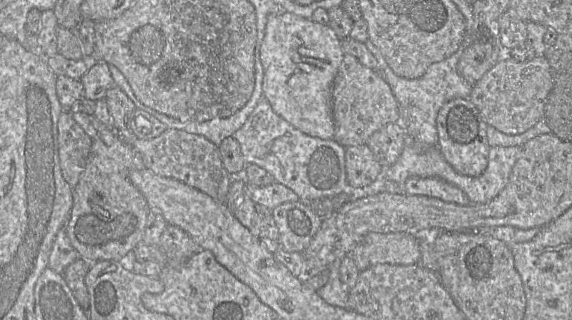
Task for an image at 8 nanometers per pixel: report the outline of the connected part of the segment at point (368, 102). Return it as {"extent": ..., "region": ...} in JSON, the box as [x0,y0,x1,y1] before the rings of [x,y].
{"extent":[332,54,399,147],"region":[[[345,54],[332,86],[334,140],[343,147],[365,145],[370,136],[389,123],[399,121],[398,102],[384,77]]]}

